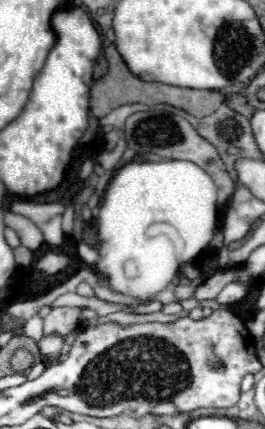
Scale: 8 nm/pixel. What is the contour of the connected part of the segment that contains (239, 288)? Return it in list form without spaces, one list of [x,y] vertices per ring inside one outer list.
[[[234,281],[234,283],[230,283],[222,289],[222,293],[216,297],[216,301],[222,303],[222,305],[234,305],[236,301],[244,299],[246,293],[248,293],[248,285],[240,283],[240,281]]]

